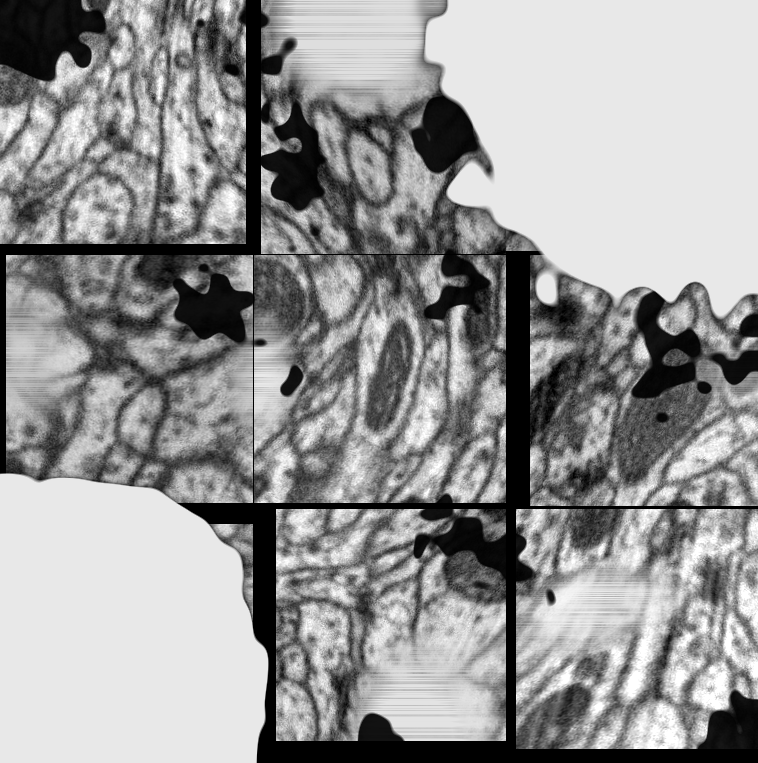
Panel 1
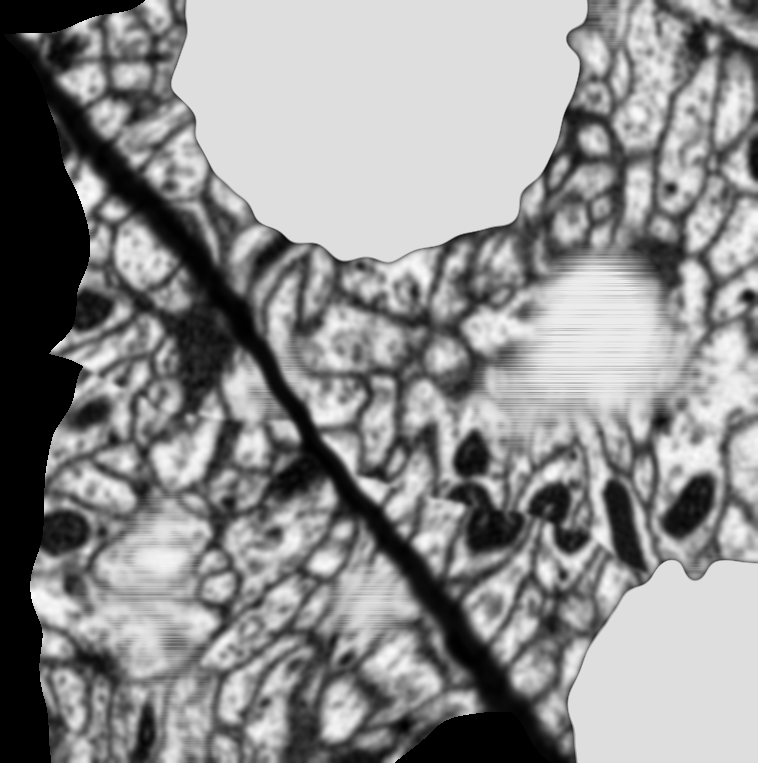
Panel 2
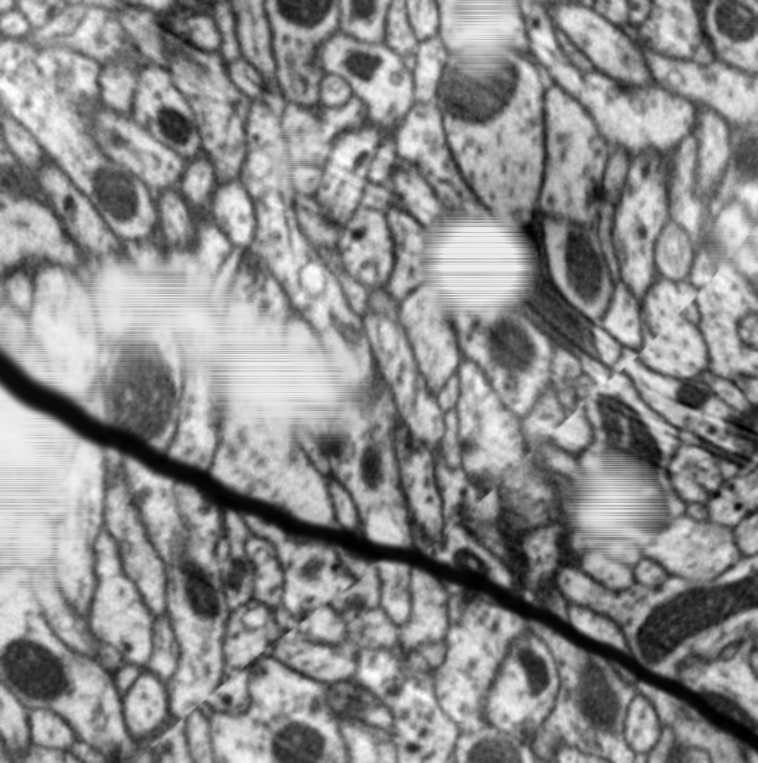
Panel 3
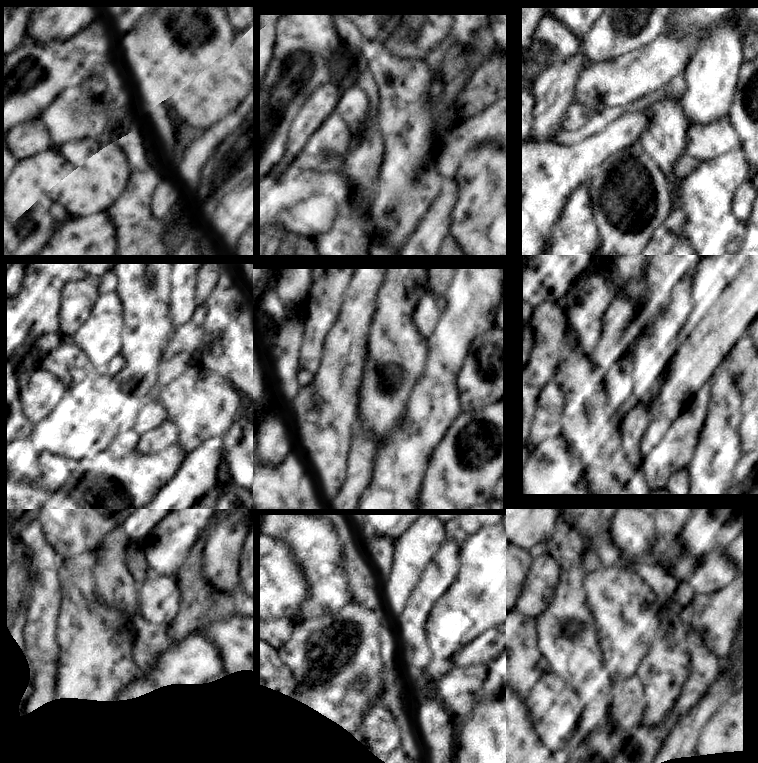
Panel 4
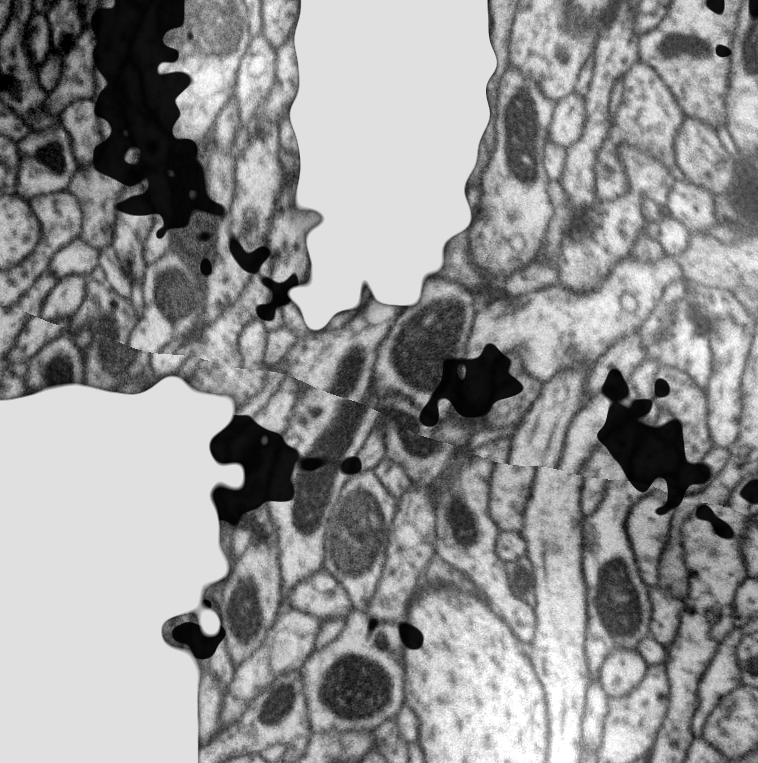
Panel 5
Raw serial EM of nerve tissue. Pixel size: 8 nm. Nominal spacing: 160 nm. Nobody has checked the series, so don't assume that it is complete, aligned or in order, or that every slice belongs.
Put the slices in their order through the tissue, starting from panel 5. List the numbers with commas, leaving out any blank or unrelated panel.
5, 1, 3, 4, 2

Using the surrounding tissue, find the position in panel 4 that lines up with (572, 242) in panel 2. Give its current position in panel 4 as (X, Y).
(549, 156)

